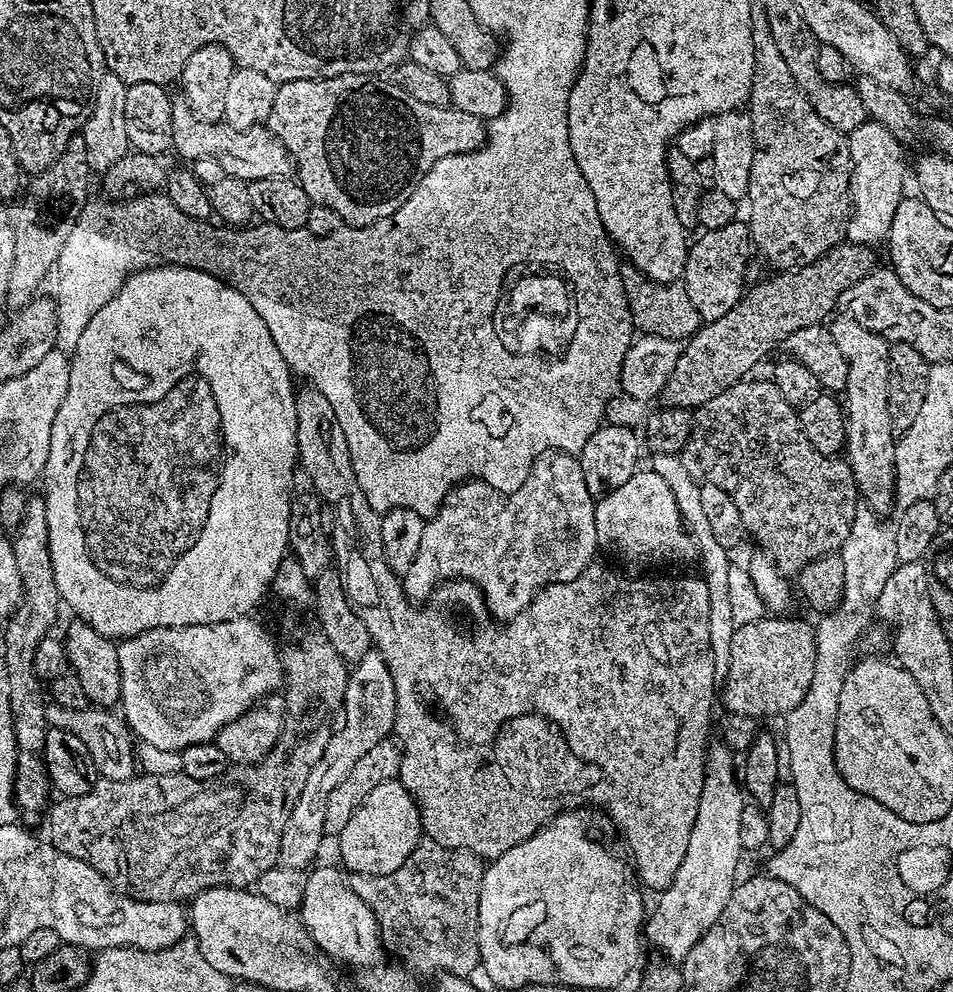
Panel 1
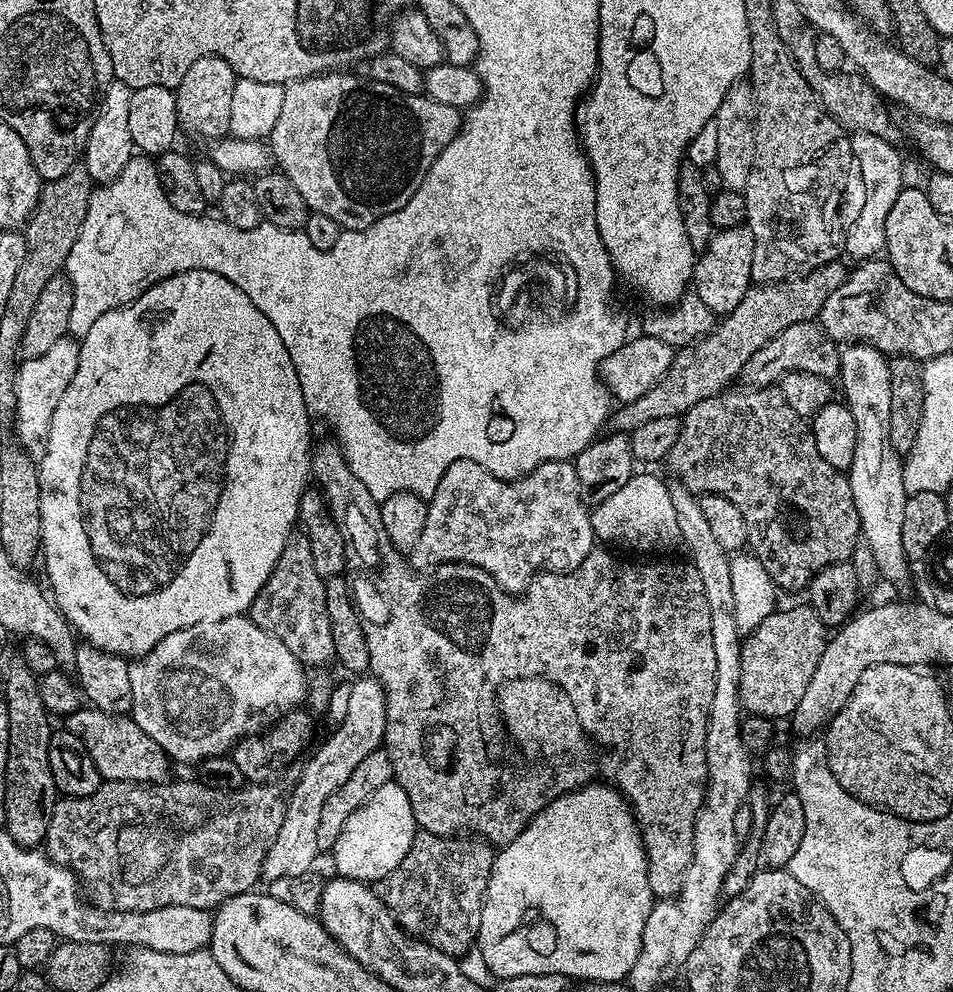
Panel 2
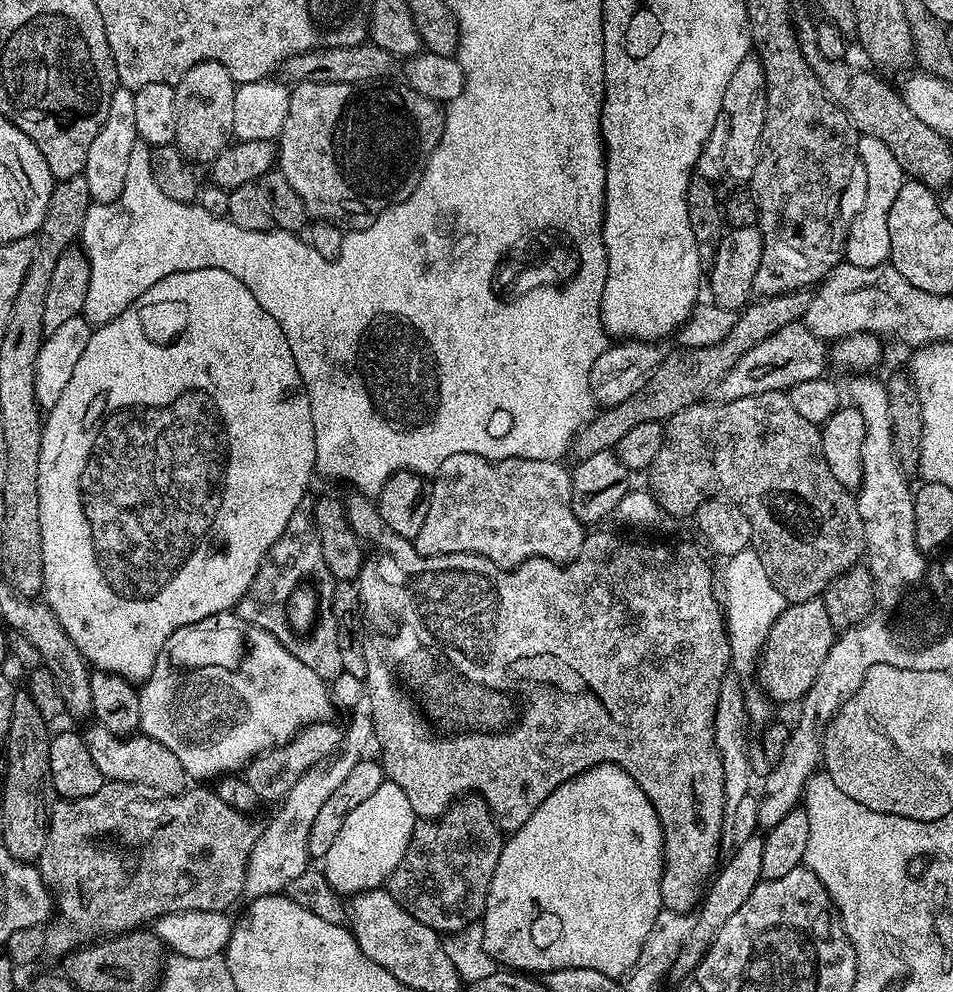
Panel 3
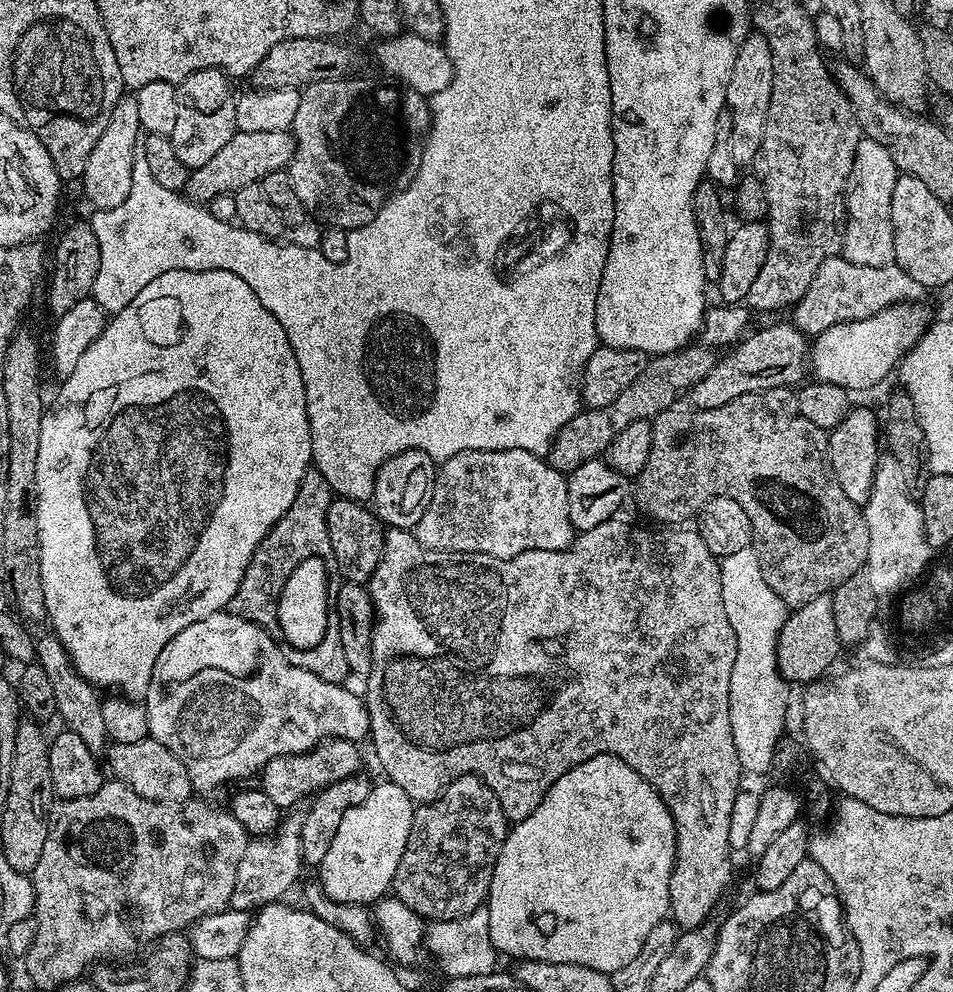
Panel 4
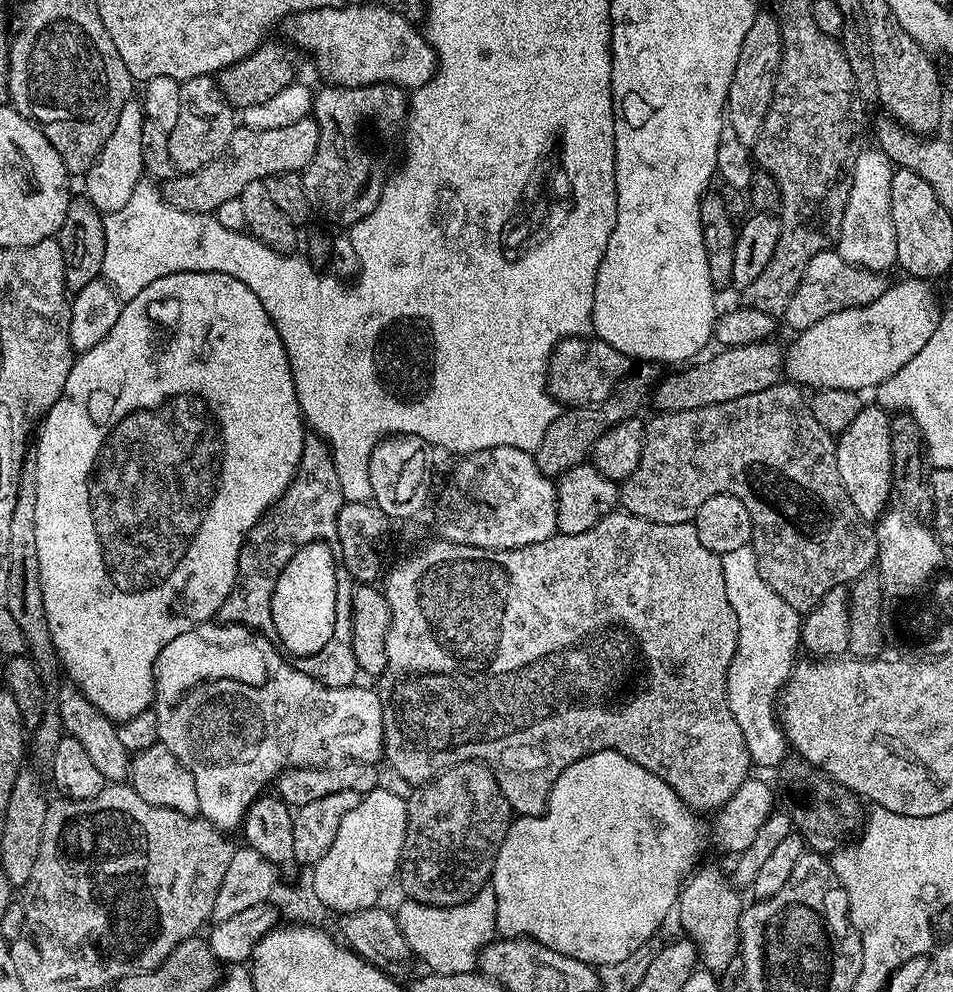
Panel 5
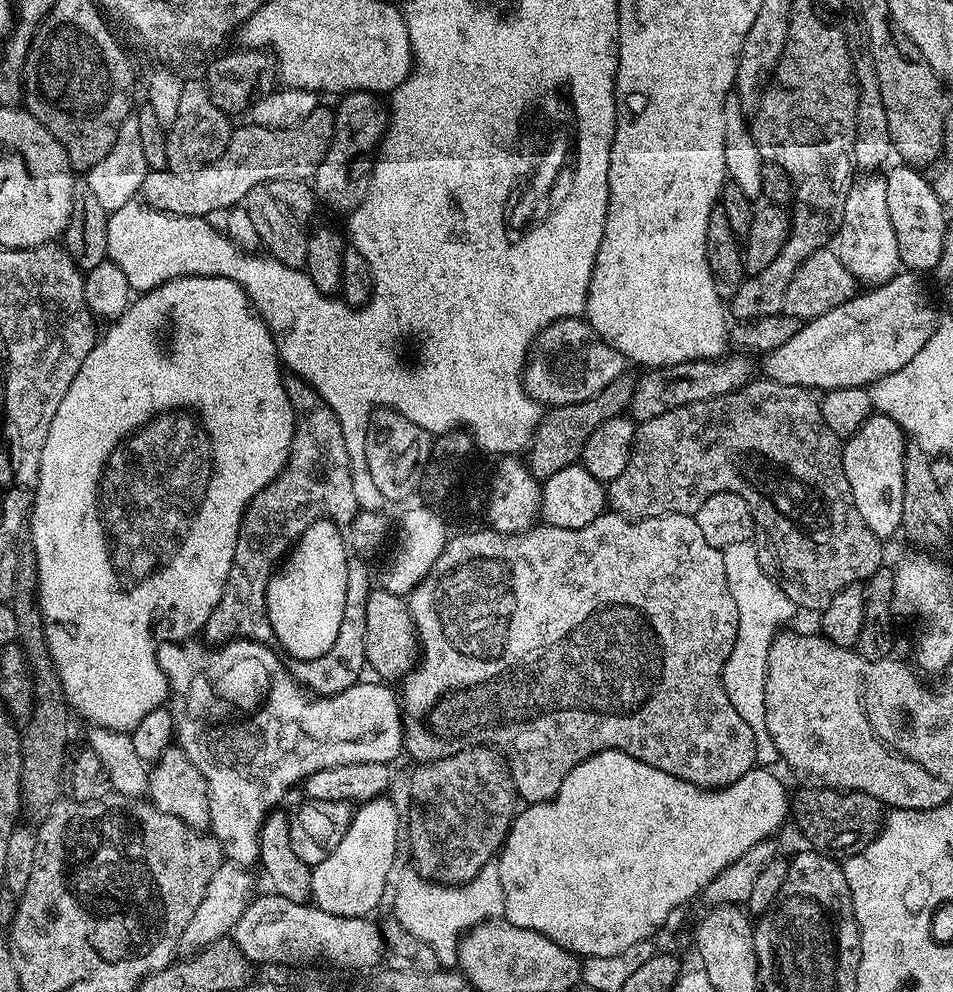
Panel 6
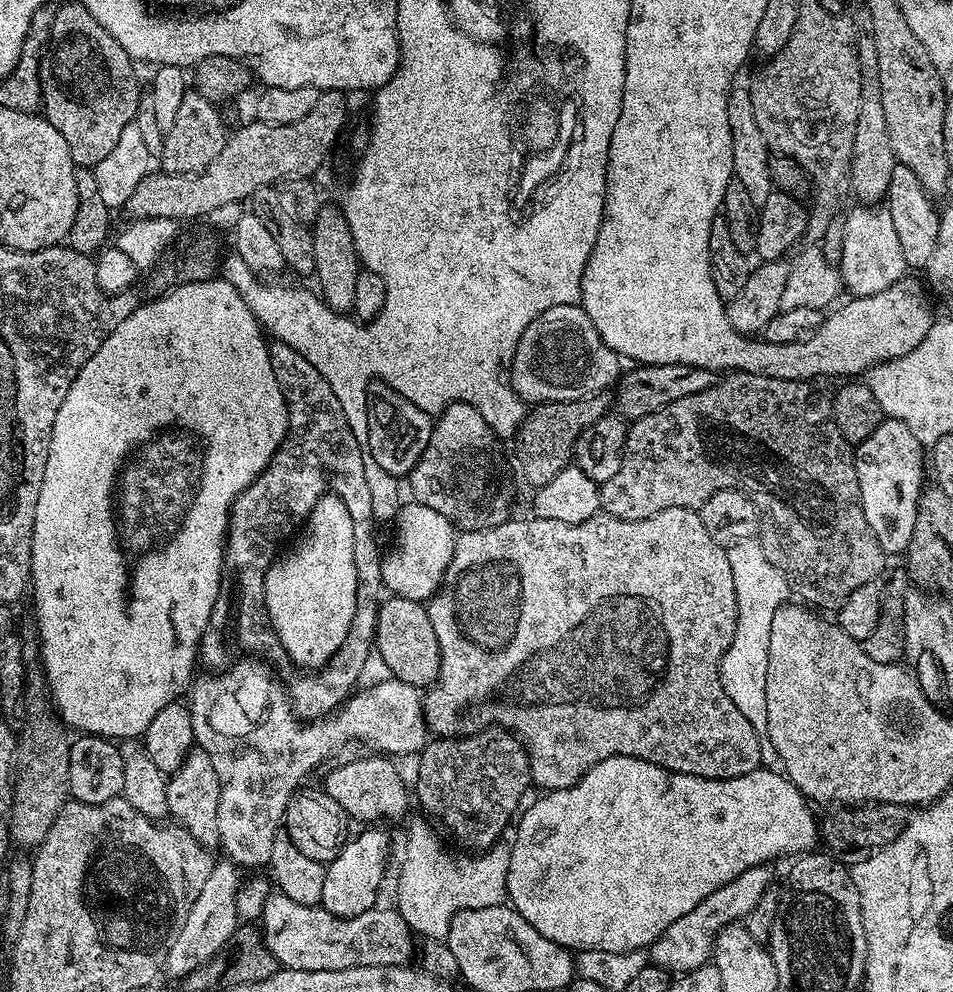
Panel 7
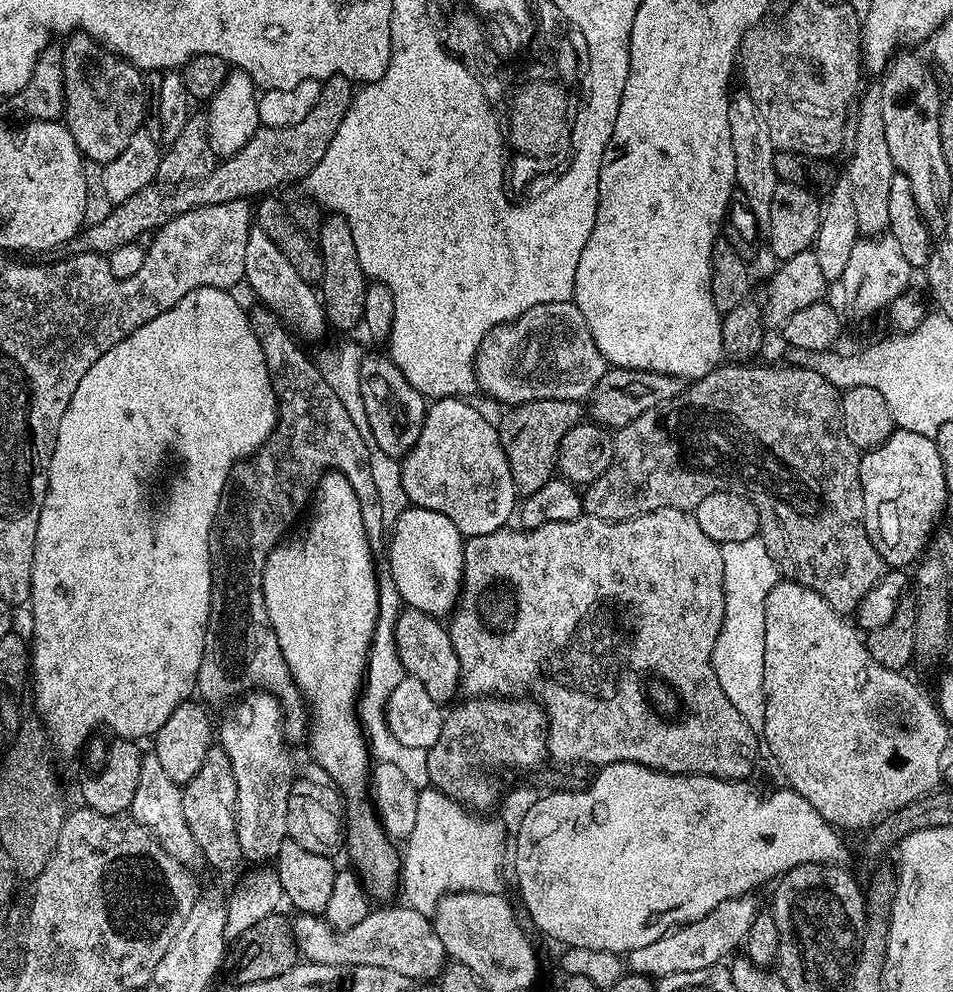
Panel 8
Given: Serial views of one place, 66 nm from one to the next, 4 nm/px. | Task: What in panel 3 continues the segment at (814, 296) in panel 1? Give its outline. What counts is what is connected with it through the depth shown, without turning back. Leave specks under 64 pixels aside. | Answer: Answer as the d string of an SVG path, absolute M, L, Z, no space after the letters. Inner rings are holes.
M803 291L753 299L737 315L734 330L730 330L730 334L726 334L718 346L680 348L669 356L667 353L650 382L646 382L638 394L626 398L626 402L618 402L618 406L597 411L592 421L572 439L571 455L576 455L575 459L581 461L590 458L590 454L613 451L633 426L639 426L642 422L667 422L671 416L678 414L678 410L701 403L723 378L726 370L730 370L730 366L734 366L734 362L738 362L738 358L750 350L750 346L758 346L762 338L782 330L782 326L803 321L807 305L808 296Z

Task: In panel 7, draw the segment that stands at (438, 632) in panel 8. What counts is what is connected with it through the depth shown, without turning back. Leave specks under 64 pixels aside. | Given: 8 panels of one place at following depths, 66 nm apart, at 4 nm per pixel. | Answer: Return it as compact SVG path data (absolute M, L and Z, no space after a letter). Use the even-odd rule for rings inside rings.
M393 595L387 599L376 610L375 651L380 653L382 662L386 662L395 679L414 684L421 690L427 689L440 676L438 638L434 638L434 626L430 626L428 611L418 600Z

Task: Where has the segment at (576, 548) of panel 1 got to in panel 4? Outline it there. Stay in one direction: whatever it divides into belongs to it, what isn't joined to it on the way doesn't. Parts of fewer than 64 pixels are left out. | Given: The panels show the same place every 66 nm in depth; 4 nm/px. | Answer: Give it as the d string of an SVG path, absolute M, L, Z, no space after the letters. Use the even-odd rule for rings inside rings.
M462 450L439 465L432 480L432 497L426 506L426 514L418 518L414 525L414 535L421 548L429 548L435 552L477 552L490 554L494 558L510 559L526 550L562 550L568 548L574 539L574 529L570 522L570 506L566 506L566 490L568 482L565 473L554 470L543 455L526 450Z

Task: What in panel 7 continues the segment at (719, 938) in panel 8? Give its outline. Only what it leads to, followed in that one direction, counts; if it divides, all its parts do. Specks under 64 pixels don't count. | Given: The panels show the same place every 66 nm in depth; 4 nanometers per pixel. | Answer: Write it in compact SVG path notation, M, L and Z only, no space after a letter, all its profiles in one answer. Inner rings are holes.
M759 864L738 874L738 878L714 890L714 894L694 906L690 914L682 914L678 922L670 922L667 930L647 949L649 961L669 974L683 974L705 967L713 959L717 934L726 926L743 921L750 914L750 910L758 906L758 898L762 898L762 894L773 887L770 869L768 864Z

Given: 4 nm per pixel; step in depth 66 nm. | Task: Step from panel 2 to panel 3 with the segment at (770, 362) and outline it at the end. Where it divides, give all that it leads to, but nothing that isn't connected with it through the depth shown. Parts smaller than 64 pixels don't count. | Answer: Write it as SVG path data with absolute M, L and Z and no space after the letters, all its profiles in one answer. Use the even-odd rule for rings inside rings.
M802 322L787 324L782 326L782 330L770 334L768 338L762 338L762 342L758 342L758 346L750 346L750 350L746 350L746 354L742 354L742 358L738 358L738 362L734 362L734 366L730 366L730 370L726 370L726 374L712 389L710 396L713 401L725 404L734 402L738 398L750 398L767 392L782 392L798 386L798 382L810 382L810 378L824 376L826 372L824 367L829 367L829 364L830 352L825 341L810 334L810 330Z

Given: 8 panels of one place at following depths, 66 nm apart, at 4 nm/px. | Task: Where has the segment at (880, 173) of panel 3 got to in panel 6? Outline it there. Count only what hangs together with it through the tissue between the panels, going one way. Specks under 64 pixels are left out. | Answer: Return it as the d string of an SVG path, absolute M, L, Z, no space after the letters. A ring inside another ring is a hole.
M864 174L853 183L850 194L846 194L846 214L842 214L842 226L838 233L838 243L834 251L842 266L850 270L857 282L864 286L875 286L893 280L902 265L898 254L898 238L894 238L894 226L890 222L890 210L886 210L886 182L880 174Z

